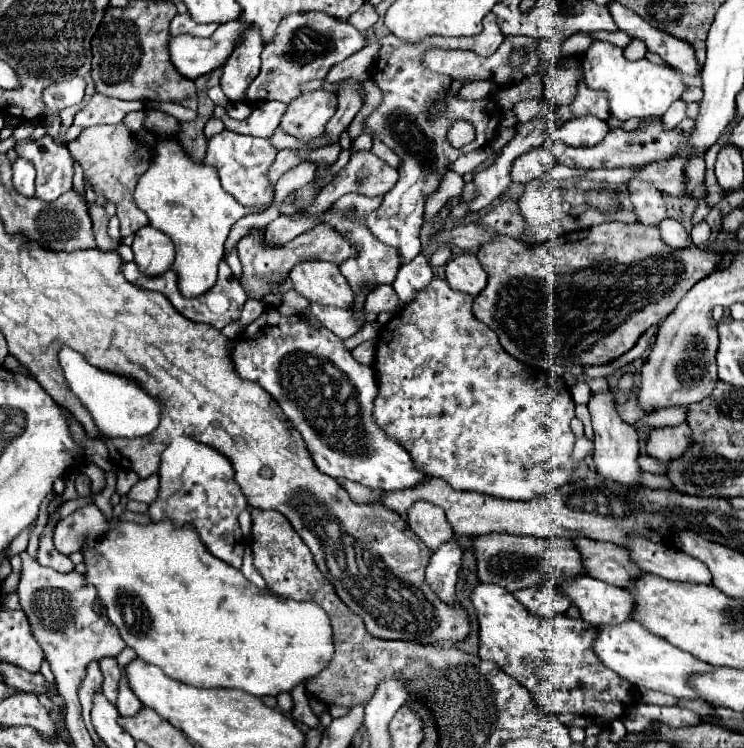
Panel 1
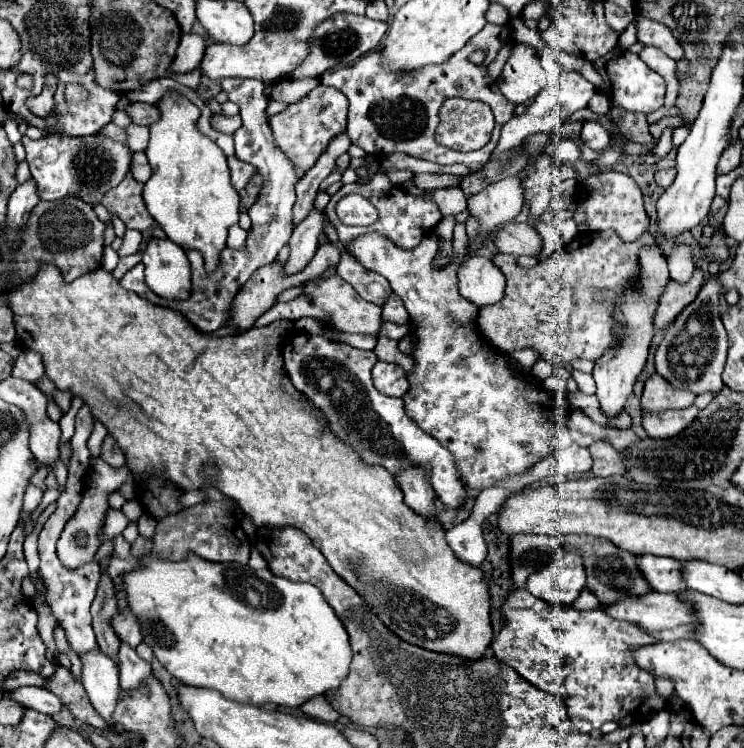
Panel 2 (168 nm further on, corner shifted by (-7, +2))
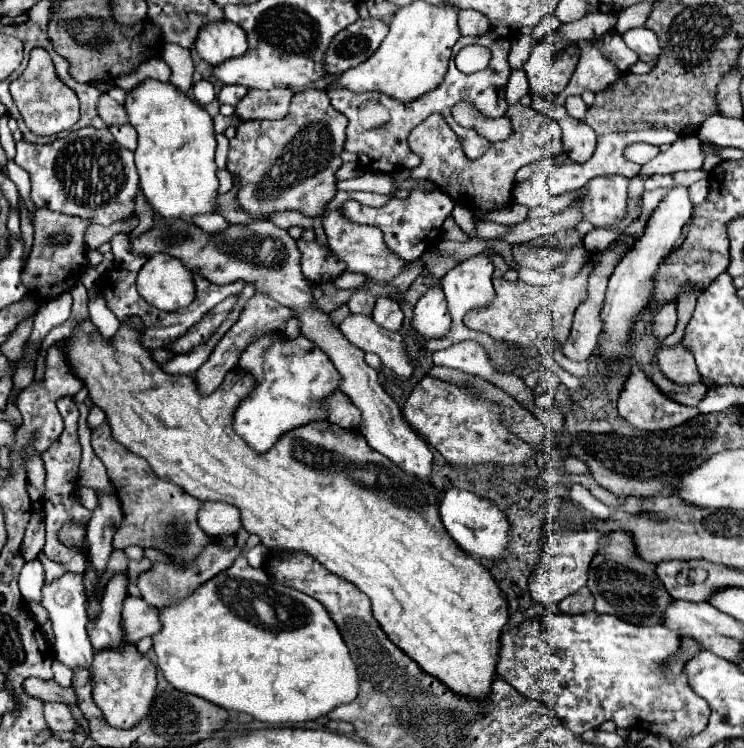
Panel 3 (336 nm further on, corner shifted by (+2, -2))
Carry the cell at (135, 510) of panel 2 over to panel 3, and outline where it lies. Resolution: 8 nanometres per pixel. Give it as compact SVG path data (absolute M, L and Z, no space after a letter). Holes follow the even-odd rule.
M116 572L108 584L106 594L102 600L102 612L96 618L96 624L88 624L88 634L92 640L92 646L96 652L112 650L120 646L122 630L120 630L120 612L122 612L122 600L128 594L128 576L126 572Z

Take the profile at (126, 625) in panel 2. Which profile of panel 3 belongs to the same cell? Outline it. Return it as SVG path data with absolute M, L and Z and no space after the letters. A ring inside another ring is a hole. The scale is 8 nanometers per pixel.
M130 594L124 598L121 617L122 630L130 644L136 644L138 640L152 636L162 628L158 620L158 610L152 608L146 600Z

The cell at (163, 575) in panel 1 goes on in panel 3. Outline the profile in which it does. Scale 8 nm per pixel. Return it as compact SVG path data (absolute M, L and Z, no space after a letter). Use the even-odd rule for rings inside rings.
M238 558L232 568L220 572L218 576L214 576L212 580L200 584L200 588L196 588L190 596L186 596L184 600L166 604L158 610L160 614L160 622L162 622L162 630L156 632L152 636L152 648L156 652L158 658L158 668L162 670L164 678L180 692L186 694L196 694L208 702L214 702L226 710L234 710L234 712L246 712L250 716L254 716L260 722L268 722L268 724L286 724L286 722L308 722L308 720L316 720L318 716L328 714L332 708L336 708L338 704L346 704L352 702L352 698L356 698L358 692L358 672L356 672L356 664L350 658L350 652L336 628L336 624L332 622L332 618L328 616L326 608L316 602L314 598L288 588L284 584L272 582L270 576L264 572L264 568L252 568L246 558Z

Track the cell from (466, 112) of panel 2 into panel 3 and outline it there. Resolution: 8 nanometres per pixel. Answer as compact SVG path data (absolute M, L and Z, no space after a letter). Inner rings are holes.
M516 104L508 108L508 118L514 124L514 136L508 138L506 142L490 144L488 152L482 158L468 160L464 156L462 138L452 132L444 116L440 112L430 114L416 130L410 132L410 138L408 138L408 144L416 146L416 152L420 152L420 158L422 158L422 164L410 170L410 178L432 180L456 204L468 206L472 210L498 210L508 206L512 202L510 190L514 188L514 174L518 172L518 168L536 160L536 154L532 154L536 150L532 150L532 146L538 144L538 160L556 158L562 154L560 126L554 120L550 120L546 114L540 114L540 112L534 112L532 108L524 108Z

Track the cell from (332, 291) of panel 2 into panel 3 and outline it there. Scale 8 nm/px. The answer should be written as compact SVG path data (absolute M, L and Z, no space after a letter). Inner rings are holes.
M348 314L338 328L360 350L378 354L384 366L388 366L398 380L408 380L412 376L412 366L398 332L384 330L372 316L364 314Z

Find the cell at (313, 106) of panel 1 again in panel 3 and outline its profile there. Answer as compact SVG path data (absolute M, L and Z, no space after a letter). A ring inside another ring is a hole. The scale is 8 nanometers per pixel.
M308 88L294 94L290 112L282 120L250 120L236 128L236 136L230 140L228 170L240 178L238 200L240 206L258 218L266 218L280 210L298 210L306 216L320 216L326 202L336 194L336 170L340 168L340 152L344 146L346 124L342 112L332 108L326 90Z

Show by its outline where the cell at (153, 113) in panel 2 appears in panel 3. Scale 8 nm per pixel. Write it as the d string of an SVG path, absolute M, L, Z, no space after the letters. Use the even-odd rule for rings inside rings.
M104 94L100 98L100 104L98 104L98 116L108 124L108 126L114 126L114 124L128 124L128 112L122 104L118 104L116 100L112 100L108 94Z

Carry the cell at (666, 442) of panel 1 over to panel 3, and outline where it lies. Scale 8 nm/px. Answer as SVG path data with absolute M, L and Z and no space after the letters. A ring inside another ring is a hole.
M638 368L632 370L628 382L624 384L624 390L622 390L620 400L618 400L618 412L634 428L650 430L650 432L654 432L654 430L668 430L668 428L680 426L686 420L690 420L692 416L700 414L698 408L688 408L688 406L682 406L682 404L674 404L674 400L668 400L666 396L660 396L660 392L656 392L656 386Z

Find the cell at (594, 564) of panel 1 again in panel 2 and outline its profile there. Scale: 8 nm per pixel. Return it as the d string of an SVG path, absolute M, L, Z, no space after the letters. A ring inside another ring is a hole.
M637 556L637 564L649 584L657 588L657 592L685 592L689 590L685 580L681 578L681 562L673 558L661 556Z

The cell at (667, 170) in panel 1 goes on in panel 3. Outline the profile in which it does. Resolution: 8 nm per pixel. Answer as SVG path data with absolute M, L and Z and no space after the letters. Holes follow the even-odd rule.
M654 174L646 178L646 190L656 190L656 188L672 188L674 180L668 174Z

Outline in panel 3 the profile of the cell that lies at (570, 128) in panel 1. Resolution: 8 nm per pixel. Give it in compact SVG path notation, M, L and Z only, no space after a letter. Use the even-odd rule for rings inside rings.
M572 116L562 118L558 124L562 128L562 142L564 142L564 152L568 154L568 158L580 164L590 160L596 150L594 130L586 122L576 120Z

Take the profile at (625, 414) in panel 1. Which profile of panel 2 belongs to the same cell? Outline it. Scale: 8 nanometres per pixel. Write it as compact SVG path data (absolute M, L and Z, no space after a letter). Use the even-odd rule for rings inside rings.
M655 372L645 382L641 406L657 412L657 410L667 410L667 408L687 408L693 404L693 400L695 400L693 392L673 388L667 380L663 380L663 376Z

